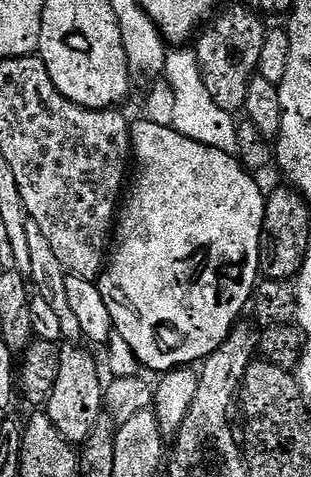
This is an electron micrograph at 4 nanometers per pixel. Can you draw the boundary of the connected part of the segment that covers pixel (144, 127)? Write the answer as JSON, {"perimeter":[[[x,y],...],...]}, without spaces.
{"perimeter":[[[145,117],[139,118],[139,123],[131,122],[130,149],[133,166],[135,168],[138,166],[138,172],[135,175],[133,172],[132,186],[129,188],[128,198],[121,208],[120,218],[116,223],[116,242],[113,244],[112,254],[96,282],[104,297],[104,305],[108,305],[108,313],[114,322],[114,331],[120,337],[124,337],[128,345],[132,345],[132,353],[136,353],[139,364],[145,370],[147,367],[150,371],[165,373],[175,369],[186,369],[191,365],[201,364],[223,343],[230,330],[234,328],[234,324],[243,318],[242,310],[245,307],[247,310],[255,288],[260,283],[258,266],[260,265],[262,222],[266,212],[266,195],[258,188],[258,183],[254,180],[257,178],[243,168],[235,156],[222,153],[219,149],[209,148],[208,145],[202,145],[199,141],[190,140],[175,131],[173,126],[156,125]]]}

